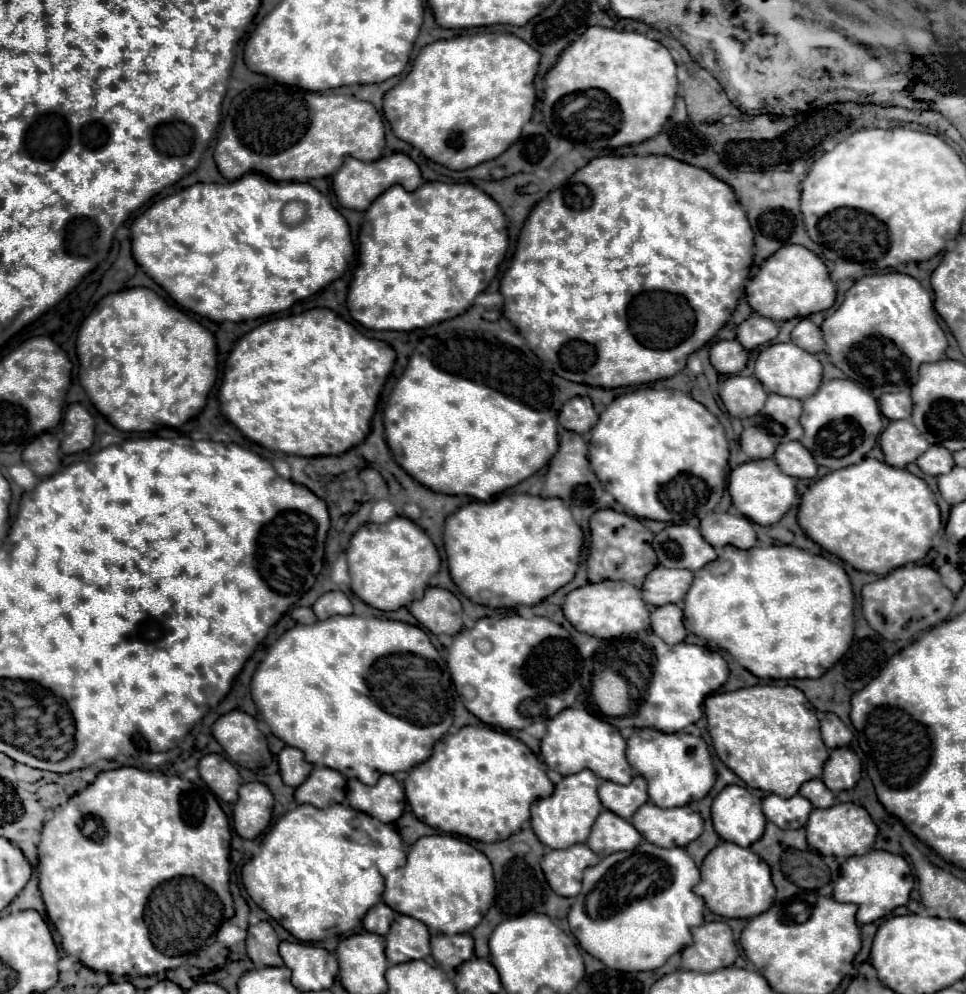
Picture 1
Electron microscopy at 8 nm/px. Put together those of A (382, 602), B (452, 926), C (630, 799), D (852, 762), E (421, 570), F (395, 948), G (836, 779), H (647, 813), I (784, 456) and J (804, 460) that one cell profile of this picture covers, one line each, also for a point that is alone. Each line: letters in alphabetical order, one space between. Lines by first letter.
A E
B
C
D G
F
H
I J

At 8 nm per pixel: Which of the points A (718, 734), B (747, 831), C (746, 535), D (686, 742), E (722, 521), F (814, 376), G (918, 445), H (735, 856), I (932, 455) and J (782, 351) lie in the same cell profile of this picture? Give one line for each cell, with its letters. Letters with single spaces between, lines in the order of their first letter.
A
B
C E
D
F J
G
H
I

